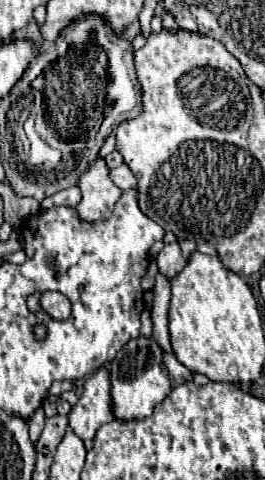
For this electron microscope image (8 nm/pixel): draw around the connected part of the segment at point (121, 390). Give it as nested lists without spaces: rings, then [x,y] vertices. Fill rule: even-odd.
[[[139,337],[133,339],[119,351],[119,355],[109,365],[111,377],[111,409],[115,419],[133,421],[145,419],[153,413],[153,407],[161,403],[171,393],[171,379],[167,369],[163,369],[163,351],[155,339]]]

